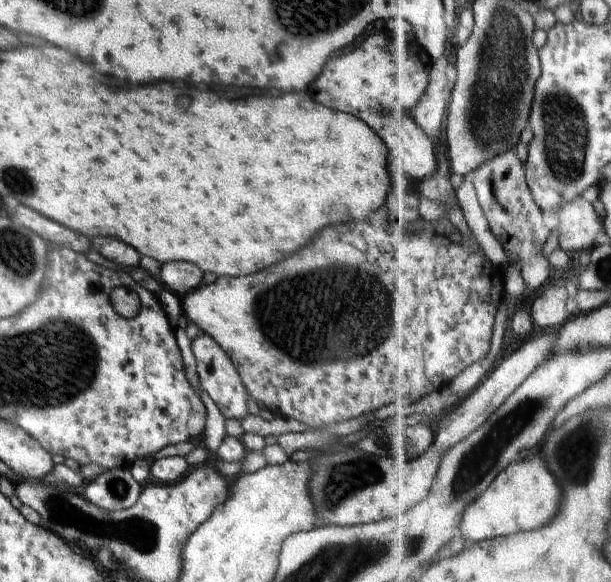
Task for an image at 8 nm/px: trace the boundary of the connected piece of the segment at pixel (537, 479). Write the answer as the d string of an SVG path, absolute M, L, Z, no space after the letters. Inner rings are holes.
M532 458L529 461L519 461L513 463L499 478L493 486L488 488L472 506L468 506L464 514L464 522L460 526L460 535L466 538L468 544L482 542L482 540L493 540L498 536L510 536L518 532L532 532L532 530L542 530L543 526L550 526L554 518L560 514L560 502L562 502L562 490L552 476L552 468L548 468L544 458Z

